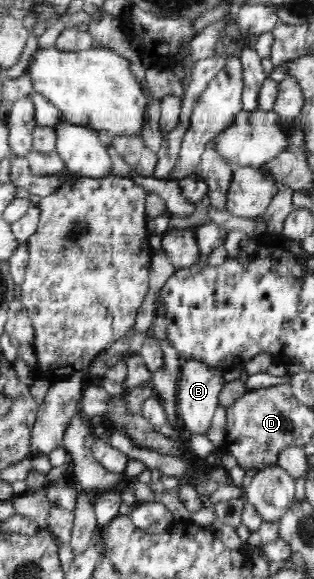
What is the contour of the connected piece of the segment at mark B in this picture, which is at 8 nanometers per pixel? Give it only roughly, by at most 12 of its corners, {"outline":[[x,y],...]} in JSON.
{"outline":[[184,362],[177,386],[184,434],[208,434],[223,370]]}

